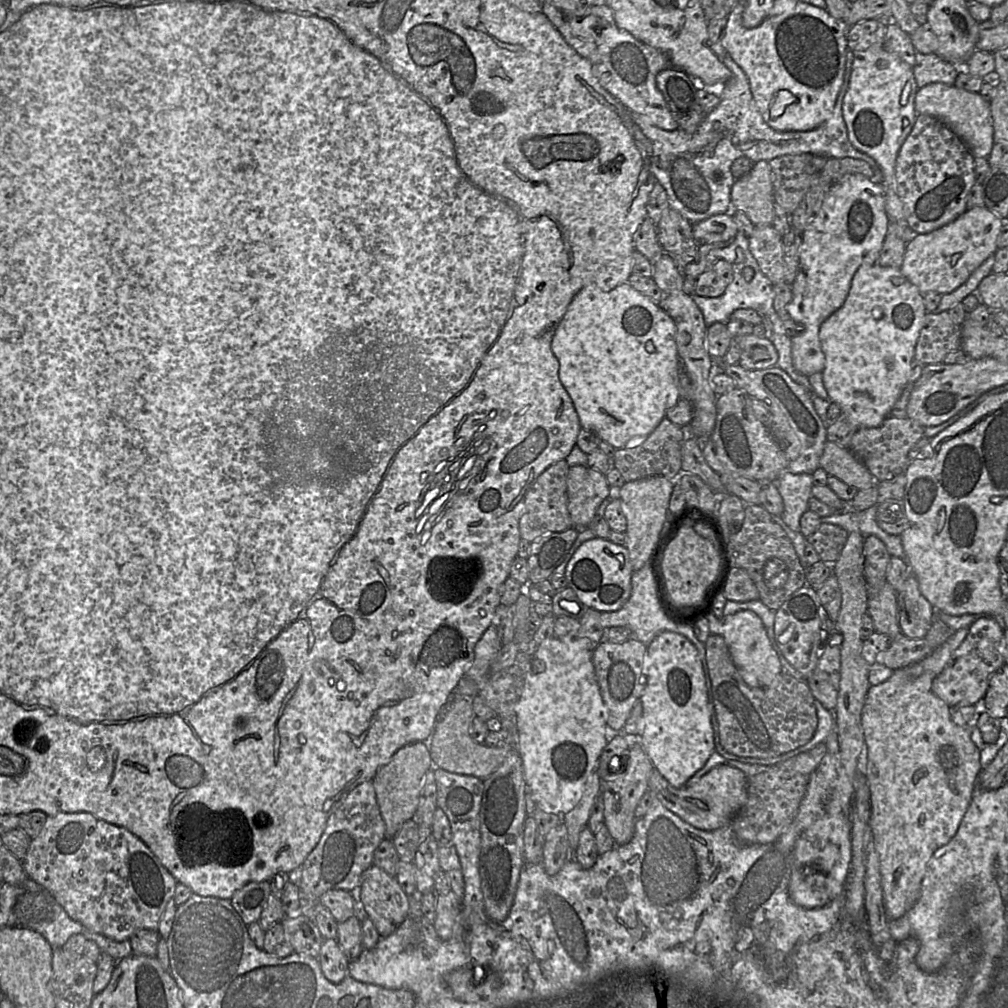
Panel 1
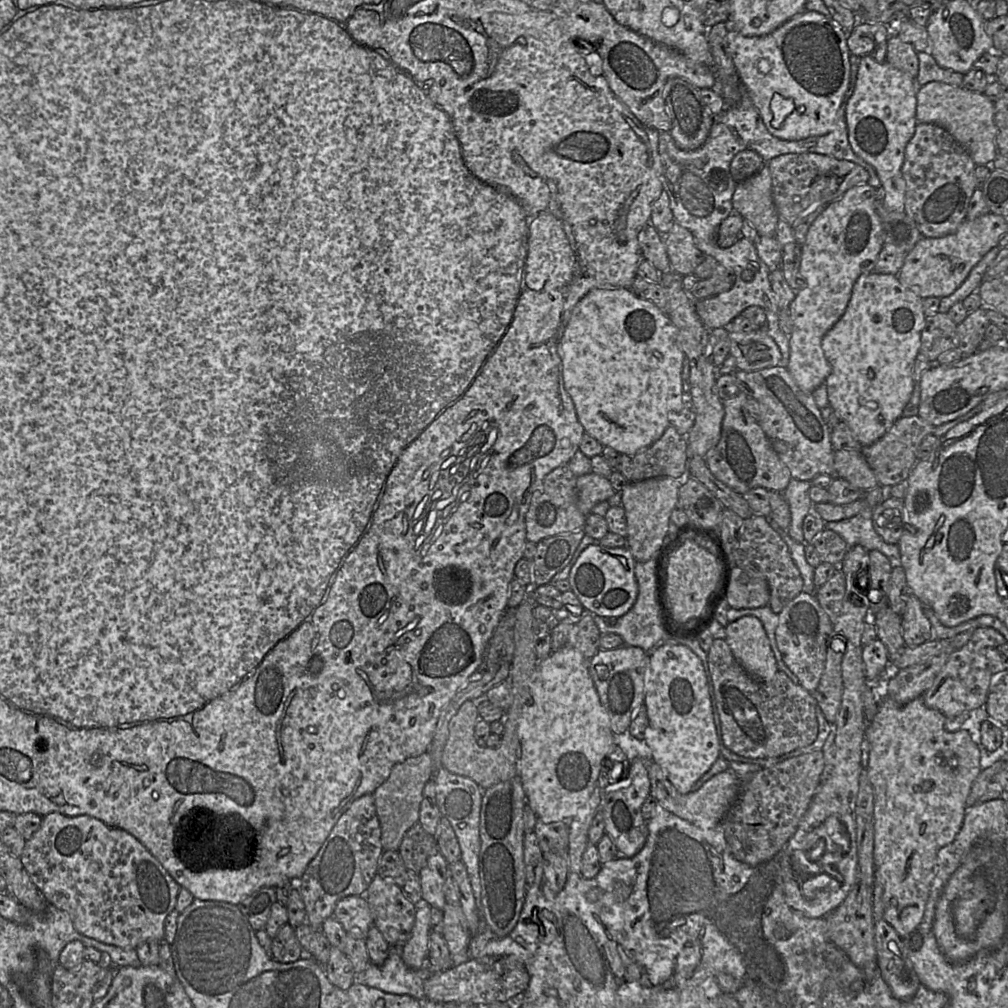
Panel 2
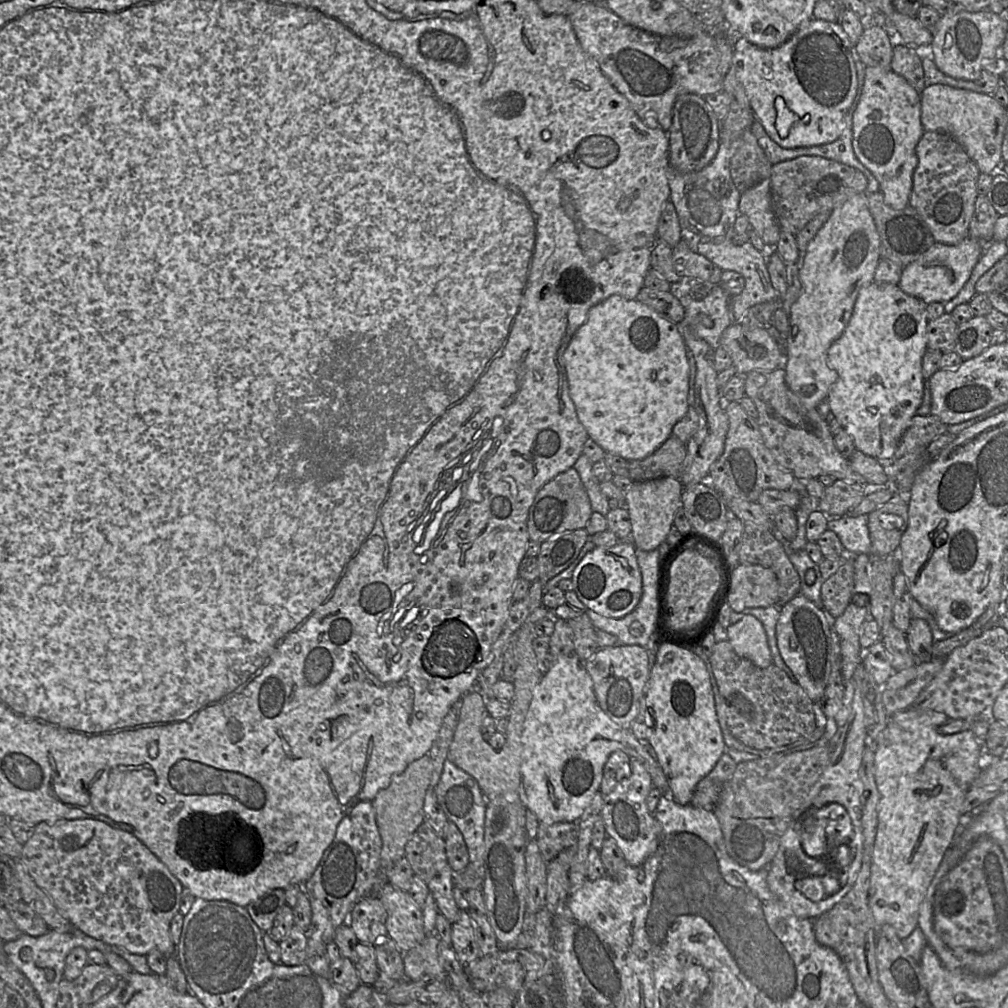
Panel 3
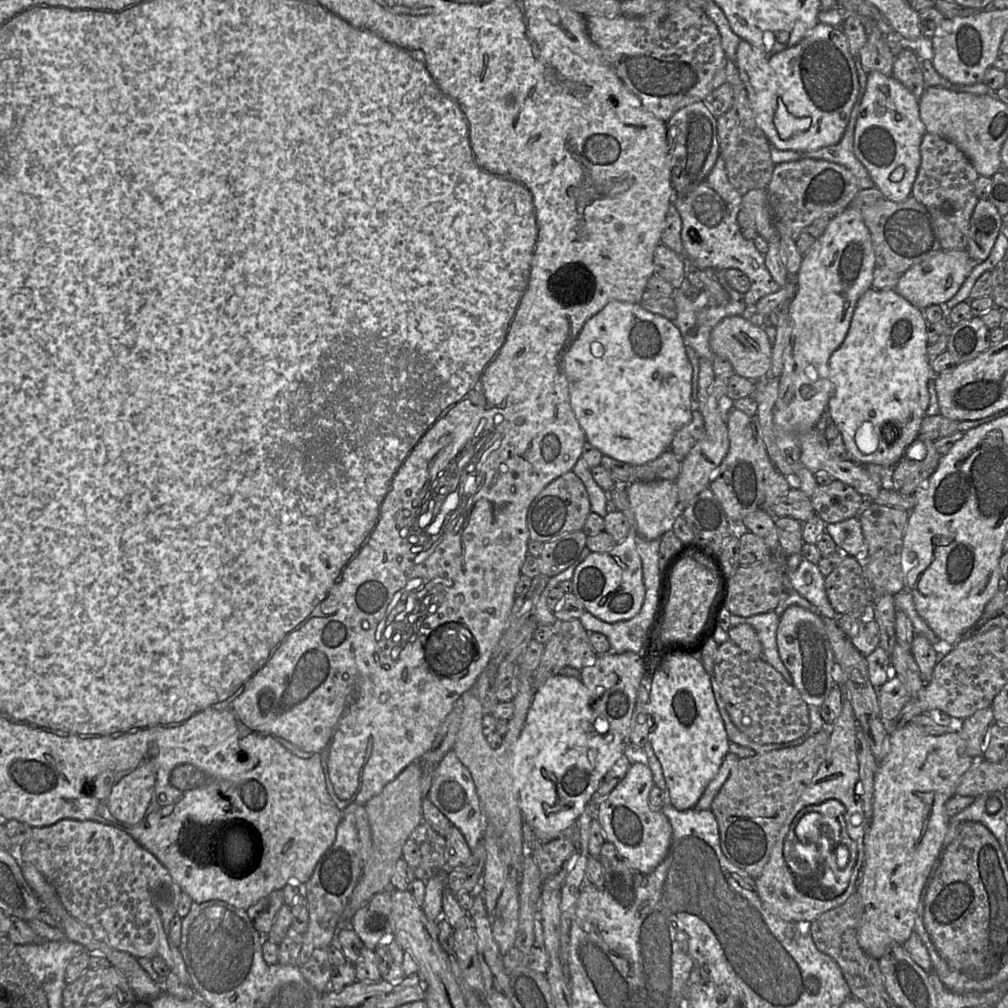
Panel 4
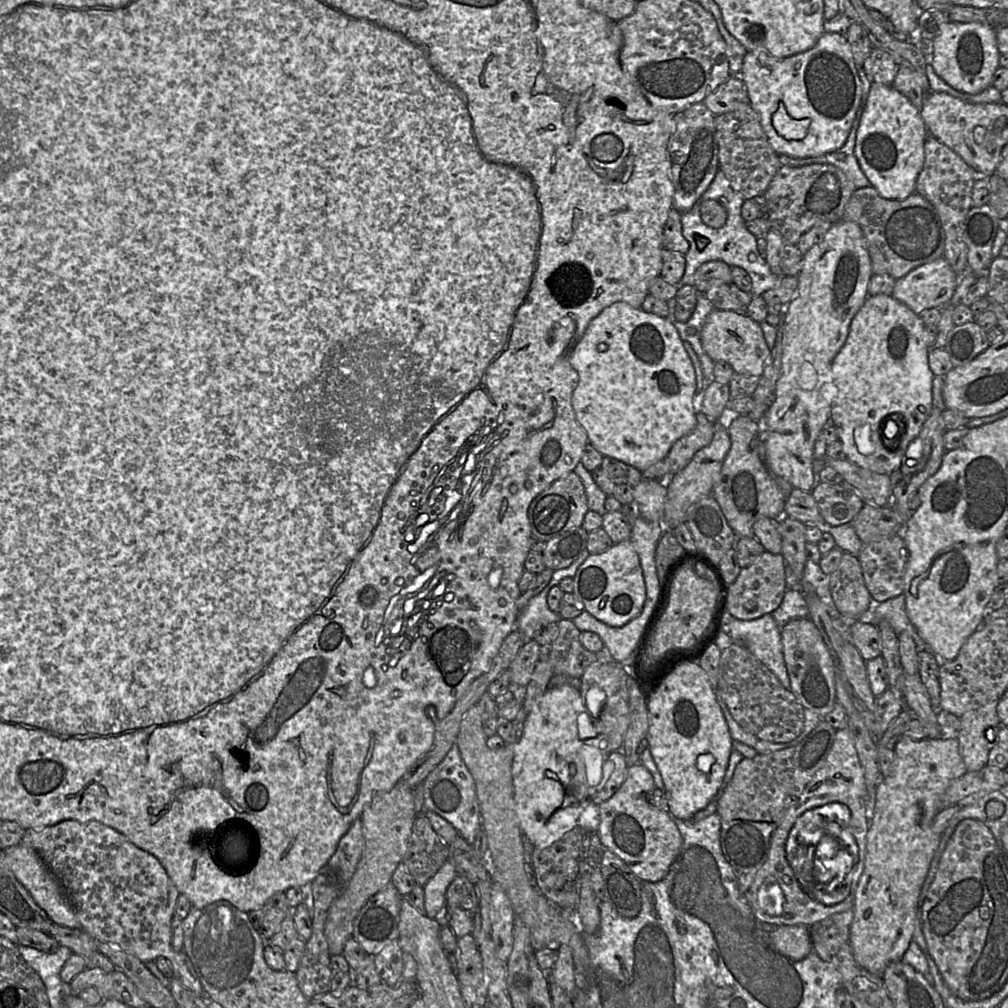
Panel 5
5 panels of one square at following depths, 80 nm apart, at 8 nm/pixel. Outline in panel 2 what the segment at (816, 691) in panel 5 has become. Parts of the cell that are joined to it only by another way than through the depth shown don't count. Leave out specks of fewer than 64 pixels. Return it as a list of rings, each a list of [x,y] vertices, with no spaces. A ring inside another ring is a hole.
[[[805,591],[788,602],[778,617],[775,637],[782,659],[798,677],[799,685],[813,695],[824,670],[827,640],[832,631],[832,623],[820,606],[815,593]]]

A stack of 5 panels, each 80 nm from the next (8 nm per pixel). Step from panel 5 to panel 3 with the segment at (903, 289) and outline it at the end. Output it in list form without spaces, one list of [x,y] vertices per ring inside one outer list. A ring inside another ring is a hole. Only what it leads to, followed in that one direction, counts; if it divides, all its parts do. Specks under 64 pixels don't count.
[[[970,236],[957,245],[935,242],[915,261],[903,268],[898,286],[906,294],[922,300],[926,304],[946,303],[954,298],[969,280],[983,253],[983,246]]]

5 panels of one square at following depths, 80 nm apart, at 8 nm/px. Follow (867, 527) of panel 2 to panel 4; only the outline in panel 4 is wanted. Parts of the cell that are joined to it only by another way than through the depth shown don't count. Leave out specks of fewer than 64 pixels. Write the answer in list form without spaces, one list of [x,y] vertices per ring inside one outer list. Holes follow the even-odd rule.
[[[858,516],[841,522],[826,523],[825,531],[830,534],[843,554],[853,556],[862,562],[870,556]]]

